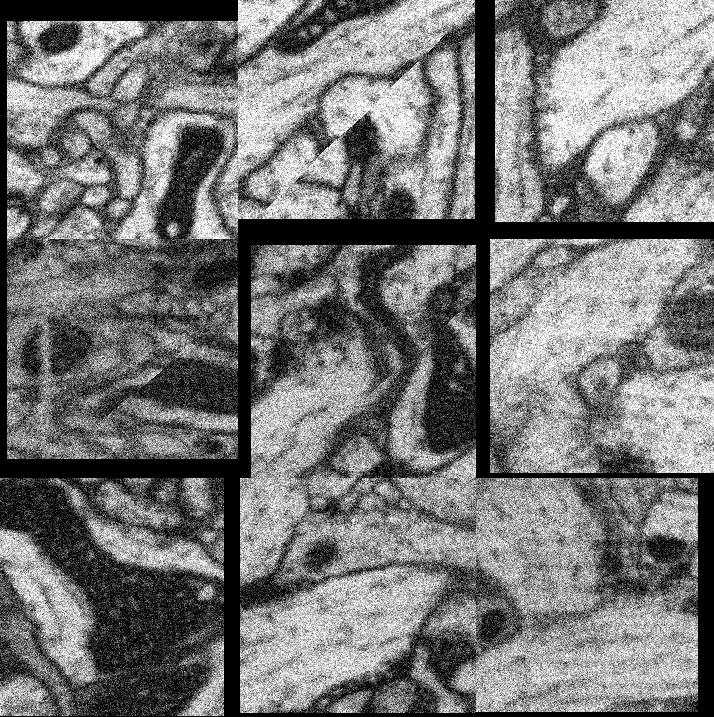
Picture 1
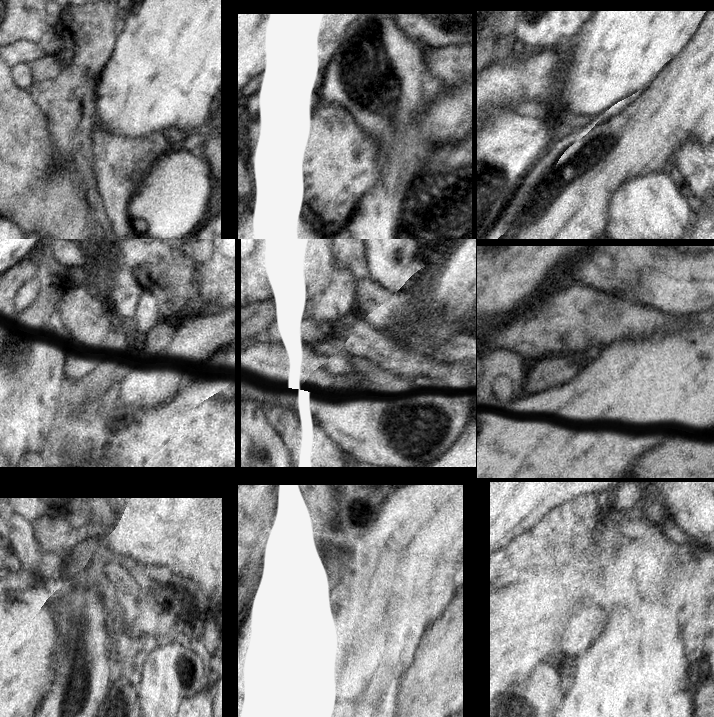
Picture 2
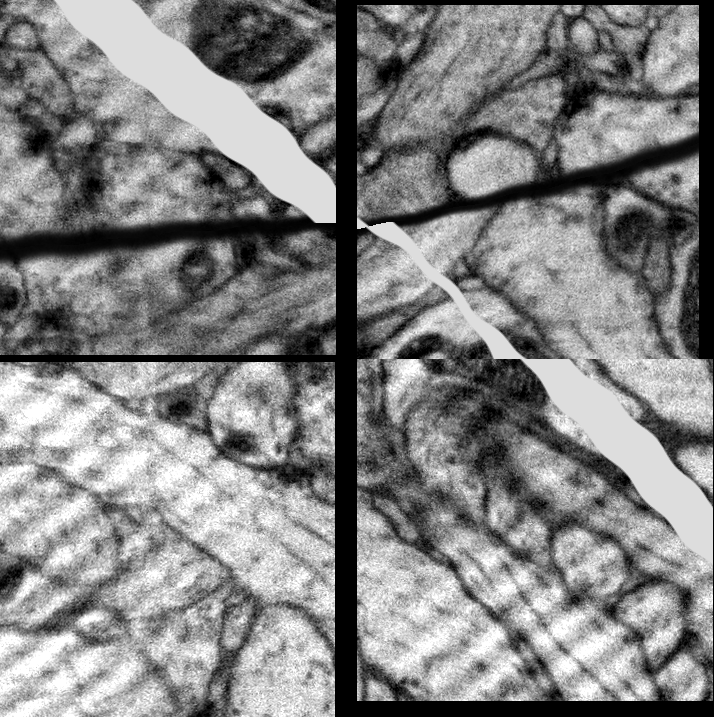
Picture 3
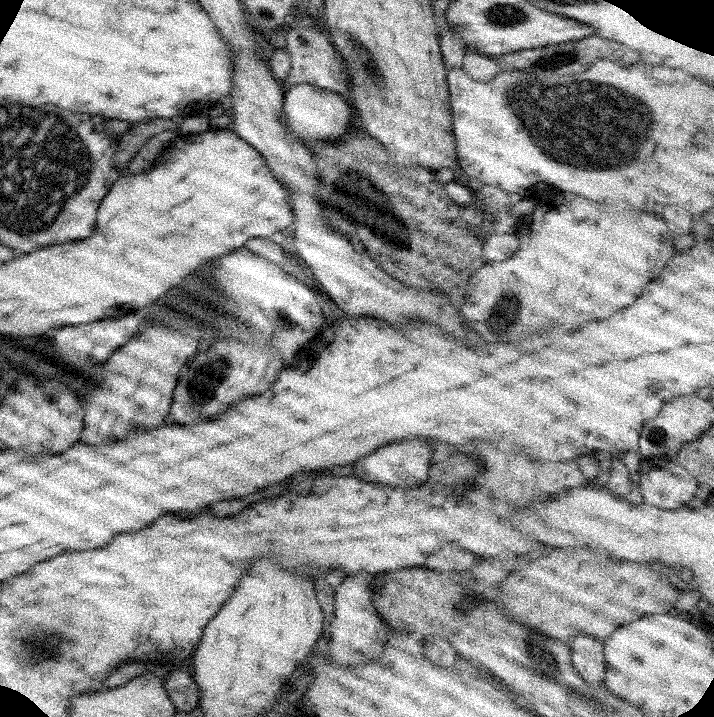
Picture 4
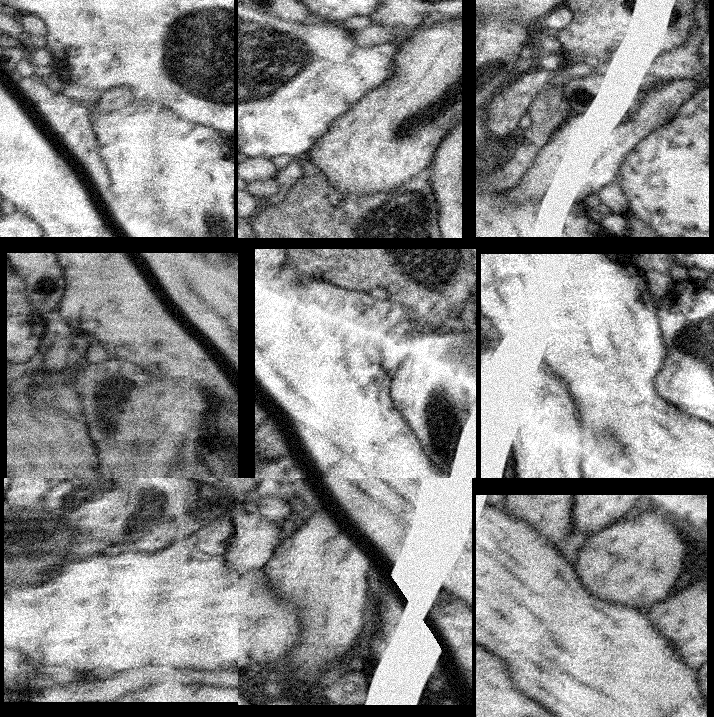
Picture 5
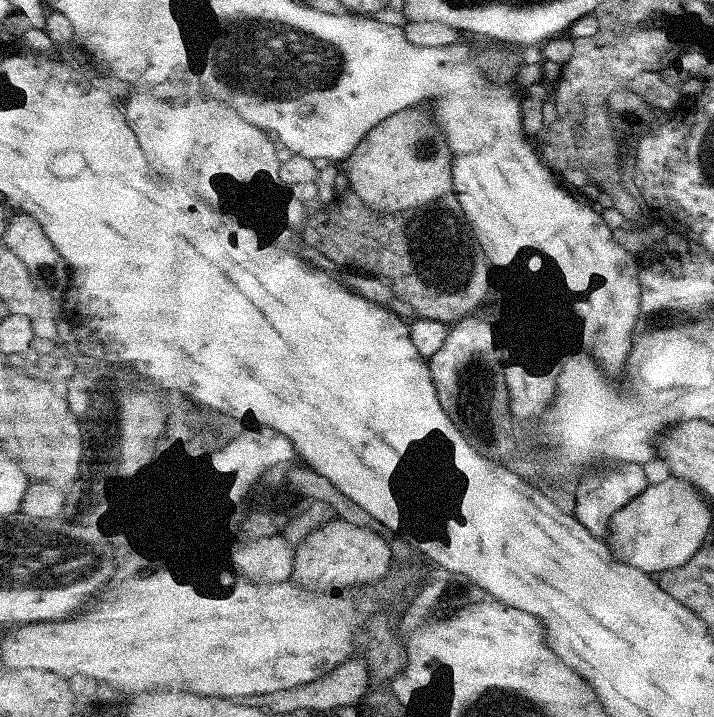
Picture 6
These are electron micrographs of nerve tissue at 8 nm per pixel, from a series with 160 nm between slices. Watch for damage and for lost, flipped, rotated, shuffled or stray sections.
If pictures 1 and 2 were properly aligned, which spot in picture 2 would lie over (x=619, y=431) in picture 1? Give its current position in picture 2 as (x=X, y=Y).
(x=647, y=674)

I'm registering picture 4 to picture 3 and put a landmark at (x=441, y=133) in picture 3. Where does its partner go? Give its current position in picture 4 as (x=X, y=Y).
(x=383, y=120)

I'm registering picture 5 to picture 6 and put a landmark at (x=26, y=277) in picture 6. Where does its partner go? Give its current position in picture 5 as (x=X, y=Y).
(x=25, y=279)

